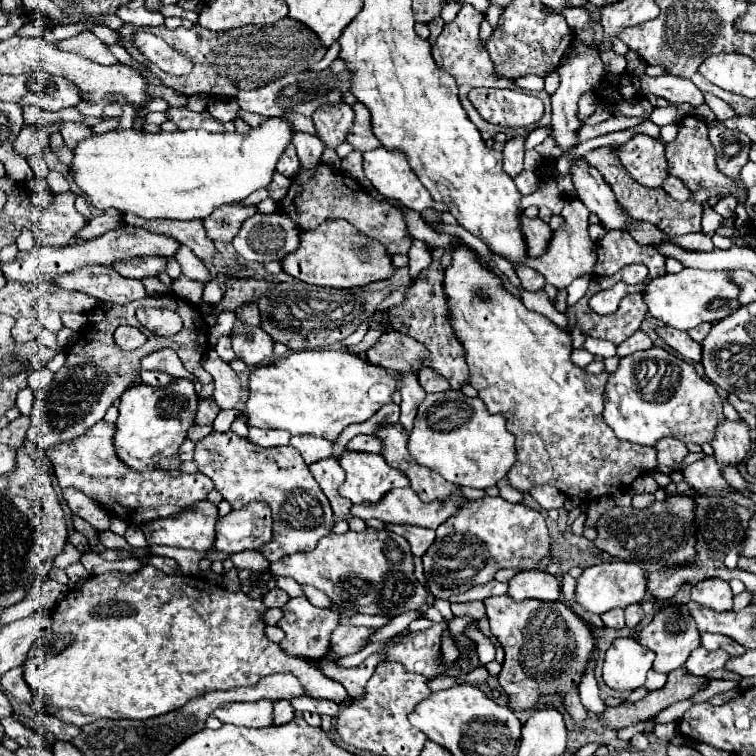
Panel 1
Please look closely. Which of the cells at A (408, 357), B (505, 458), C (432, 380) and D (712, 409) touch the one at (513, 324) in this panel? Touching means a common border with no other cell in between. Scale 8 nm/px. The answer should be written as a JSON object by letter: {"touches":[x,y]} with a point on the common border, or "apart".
{"A":"apart","B":{"touches":[506,429]},"C":"apart","D":{"touches":[610,427]}}

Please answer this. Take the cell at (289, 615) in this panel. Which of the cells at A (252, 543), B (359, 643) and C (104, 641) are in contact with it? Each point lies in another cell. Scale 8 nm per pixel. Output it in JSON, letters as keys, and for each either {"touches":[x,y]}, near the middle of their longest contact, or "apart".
{"A":"apart","B":{"touches":[330,638]},"C":{"touches":[286,653]}}

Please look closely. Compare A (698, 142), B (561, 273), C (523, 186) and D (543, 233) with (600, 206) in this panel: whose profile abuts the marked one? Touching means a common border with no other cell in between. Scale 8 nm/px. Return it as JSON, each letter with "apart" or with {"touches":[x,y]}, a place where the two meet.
{"A":"apart","B":{"touches":[583,204]},"C":"apart","D":"apart"}

